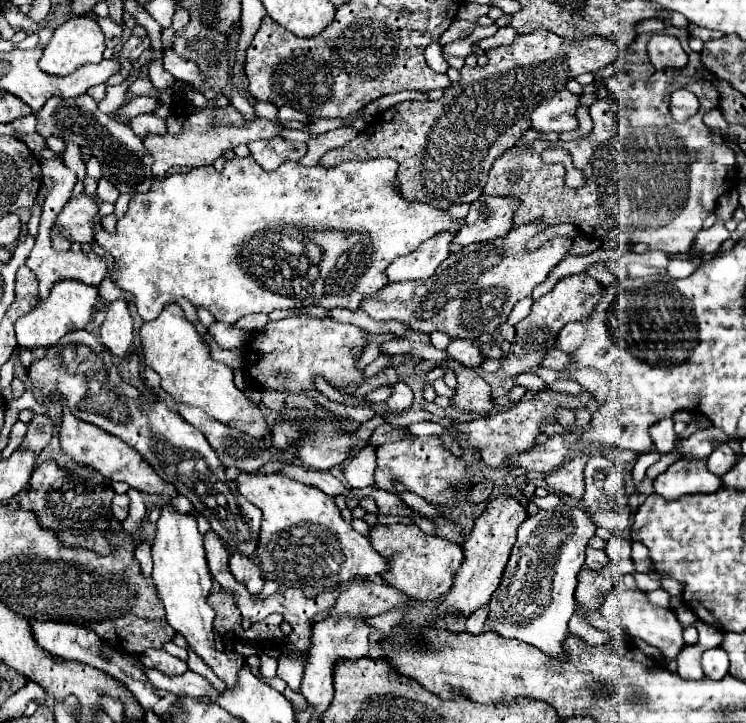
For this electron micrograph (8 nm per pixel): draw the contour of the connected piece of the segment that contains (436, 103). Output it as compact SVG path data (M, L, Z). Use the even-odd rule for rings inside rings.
M548 30L518 34L512 44L486 50L486 66L460 68L460 80L450 82L440 100L408 100L390 106L348 144L326 152L318 164L332 168L344 160L386 156L398 162L398 178L408 202L424 202L440 210L474 202L482 194L492 162L532 126L532 110L562 90L570 78L614 62L618 50L614 42L600 36L568 40Z

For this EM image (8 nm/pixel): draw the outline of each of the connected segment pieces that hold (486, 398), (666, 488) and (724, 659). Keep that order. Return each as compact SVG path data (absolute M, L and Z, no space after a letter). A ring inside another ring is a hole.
M448 362L452 370L458 376L458 386L456 394L452 398L452 408L464 410L468 414L478 414L478 416L488 416L494 408L492 396L490 396L490 386L484 382L484 378L478 376L476 370L466 368L458 362Z
M680 458L664 474L654 480L654 488L666 500L678 500L684 494L712 494L722 486L720 478L712 474L706 460Z
M712 648L712 650L706 650L702 654L702 672L706 678L712 678L712 680L720 680L728 674L728 654L724 654L722 648Z

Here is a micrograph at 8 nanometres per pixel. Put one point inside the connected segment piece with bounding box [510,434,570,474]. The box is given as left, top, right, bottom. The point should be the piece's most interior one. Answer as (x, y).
(544, 458)

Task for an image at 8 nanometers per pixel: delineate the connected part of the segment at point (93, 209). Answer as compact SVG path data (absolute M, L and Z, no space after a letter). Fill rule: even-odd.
M86 194L70 198L64 210L56 218L56 228L68 242L90 244L94 240L94 218L98 216L98 204Z

